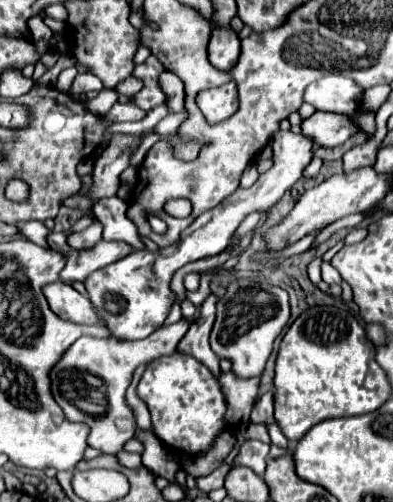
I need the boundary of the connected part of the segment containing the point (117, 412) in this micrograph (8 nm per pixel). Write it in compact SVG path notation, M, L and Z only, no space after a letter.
M181 319L169 327L157 329L141 341L117 341L79 337L59 359L51 371L51 391L69 421L79 421L89 427L87 445L105 455L117 455L125 443L135 437L137 423L133 409L125 401L125 391L131 383L133 371L141 363L151 363L157 357L175 353L175 347L189 331L191 321Z

